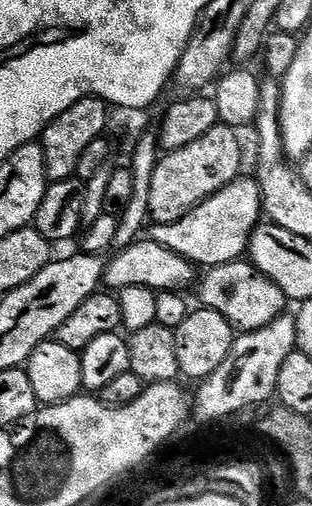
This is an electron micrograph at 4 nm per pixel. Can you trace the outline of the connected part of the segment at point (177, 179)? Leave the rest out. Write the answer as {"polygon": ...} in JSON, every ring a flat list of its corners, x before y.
{"polygon":[[219,123,202,134,198,142,190,142,190,146,182,146,161,155,154,170,154,178,150,178,148,195,148,214,156,224,178,222,201,202,241,179,240,167,244,164,244,152,240,149,240,140,236,136,239,136,237,129]]}

